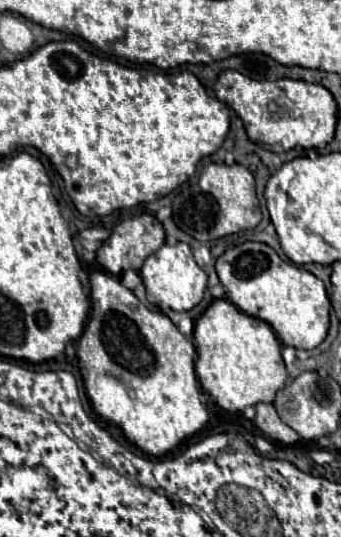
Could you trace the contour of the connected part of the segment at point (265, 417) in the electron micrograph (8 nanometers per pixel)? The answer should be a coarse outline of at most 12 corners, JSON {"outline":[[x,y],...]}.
{"outline":[[272,403],[256,405],[254,423],[284,445],[300,441],[278,417]]}

